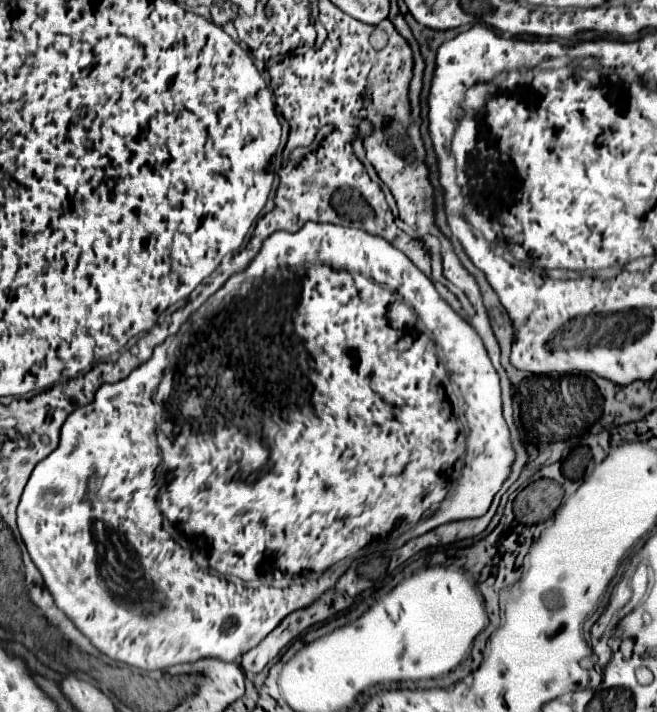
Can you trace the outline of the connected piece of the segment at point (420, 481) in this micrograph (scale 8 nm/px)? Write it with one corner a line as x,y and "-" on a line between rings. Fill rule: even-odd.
307,222
301,230
297,230
293,234
285,232
285,230
273,232
263,242
259,254
253,258
253,262
249,264
249,268
245,272
249,278
241,278
241,274
235,274
217,292
217,298
221,298
221,300
217,300
217,306
215,306
215,298
211,302
205,302
197,312
193,312
193,316
179,330
179,334
169,338
169,348
171,348
169,356
167,356
167,342
163,342
161,346
157,346
153,350
153,356
149,358
149,362
143,362
141,366
137,366
129,374
129,378
125,378
117,384
101,386
95,394
95,400
89,406
77,408
73,414
69,414
69,418
65,420
65,424
61,428
61,438
59,438
57,450
53,450
47,458
43,458
35,466
35,470
21,494
21,500
17,506
17,526
19,526
21,538
27,546
31,560
35,562
35,566
39,568
39,572
45,580
47,590
51,592
55,604
91,640
91,644
115,662
123,662
123,664
143,668
143,670
165,670
167,666
181,664
181,662
195,662
195,660
207,658
207,656
217,656
221,660
239,658
239,654
257,646
259,640
263,636
267,636
289,612
309,606
323,592
323,588
333,584
333,580
319,582
319,576
323,574
323,570
327,570
335,562
355,554
357,550
367,546
371,540
375,540
379,536
387,536
403,520
407,524
413,524
423,518
421,522
417,522
413,526
413,536
419,536
419,534
425,534
445,522
483,516
487,512
495,492
501,488
503,480
507,478
511,462
515,458
515,452
513,452
511,440
509,440
509,428
501,416
499,376
485,352
485,346
483,346
479,334
459,314
453,312
453,308
437,294
431,280
403,252
395,250
389,242
385,242
383,238
371,236
359,228
-
347,270
357,272
357,274
349,274
-
445,358
447,358
449,370
445,366
-
155,392
157,392
155,404
159,402
159,418
161,418
157,438
155,438
157,422
155,422
155,404
153,404
-
465,420
469,422
469,442
465,442
465,436
467,436
-
463,452
465,452
465,474
461,474
461,482
457,482
457,486
453,486
453,490
449,490
453,484
453,476
455,476
453,474
455,462
459,460
459,456
-
429,494
431,494
431,500
427,504
425,498
-
161,514
165,514
173,524
177,524
183,530
183,534
193,544
193,548
203,554
203,558
205,558
203,562
211,570
207,566
199,566
191,558
191,554
185,548
181,548
171,538
169,532
163,530
-
135,566
143,570
145,582
153,588
151,600
139,600
139,598
127,600
127,598
115,596
103,578
103,568
109,568
109,570
111,568
115,568
115,570
129,568
129,572
131,572
-
225,574
237,576
243,582
257,580
259,588
253,590
253,588
245,588
243,584
235,584
235,582
227,580

